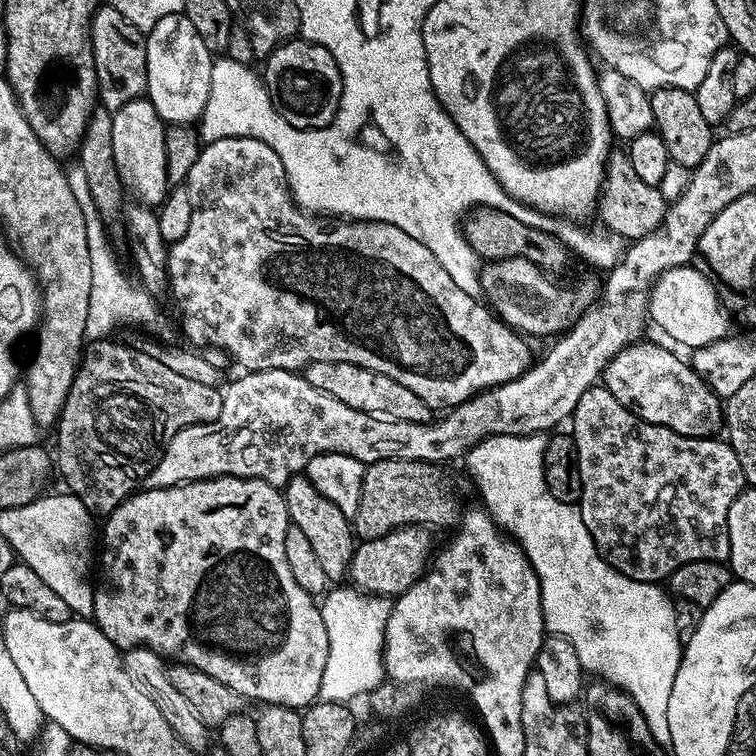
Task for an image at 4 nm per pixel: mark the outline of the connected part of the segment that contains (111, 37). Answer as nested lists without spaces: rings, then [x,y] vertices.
[[[101,6],[92,16],[88,37],[92,43],[99,103],[105,104],[109,113],[114,113],[126,106],[126,102],[141,99],[148,91],[145,33],[140,32],[138,26],[130,26],[130,22],[126,22],[118,10]]]

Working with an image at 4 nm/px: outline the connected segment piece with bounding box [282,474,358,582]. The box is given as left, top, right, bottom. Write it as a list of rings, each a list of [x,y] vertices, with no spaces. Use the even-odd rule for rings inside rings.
[[[297,474],[284,485],[282,495],[288,507],[288,518],[290,524],[302,530],[306,534],[307,541],[310,542],[310,549],[314,550],[314,555],[318,558],[319,565],[325,571],[327,579],[334,582],[349,575],[352,566],[352,555],[358,543],[354,535],[351,519],[330,502],[330,498],[325,498],[323,494],[318,494],[314,486],[309,482],[307,475]]]

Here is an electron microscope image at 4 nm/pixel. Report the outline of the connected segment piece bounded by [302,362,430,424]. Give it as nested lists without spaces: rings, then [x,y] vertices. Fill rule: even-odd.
[[[314,362],[303,369],[302,374],[306,382],[314,386],[314,390],[322,390],[322,394],[330,394],[354,410],[398,422],[427,424],[430,420],[428,403],[418,398],[414,390],[409,390],[402,386],[402,382],[394,382],[394,378],[386,378],[386,374],[378,374],[366,366],[358,366],[354,362]]]

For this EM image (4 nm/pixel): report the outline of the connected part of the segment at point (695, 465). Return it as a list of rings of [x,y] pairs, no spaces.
[[[602,386],[586,390],[586,394],[582,394],[582,398],[578,398],[578,406],[572,411],[570,417],[571,424],[570,435],[575,441],[574,459],[581,480],[581,496],[578,501],[580,517],[597,552],[600,553],[600,557],[611,568],[616,569],[631,580],[637,580],[643,584],[656,584],[657,582],[667,581],[674,574],[674,570],[678,570],[678,566],[682,566],[686,562],[698,562],[699,560],[727,561],[728,511],[734,502],[734,498],[738,498],[738,494],[743,492],[746,487],[742,466],[738,463],[738,454],[734,454],[734,450],[728,443],[723,439],[704,440],[705,438],[700,436],[683,436],[666,426],[658,426],[645,420],[639,420],[630,410],[626,410],[626,406],[622,406],[622,402],[618,402],[618,398],[614,398],[614,394],[610,394],[610,390],[606,390]]]

